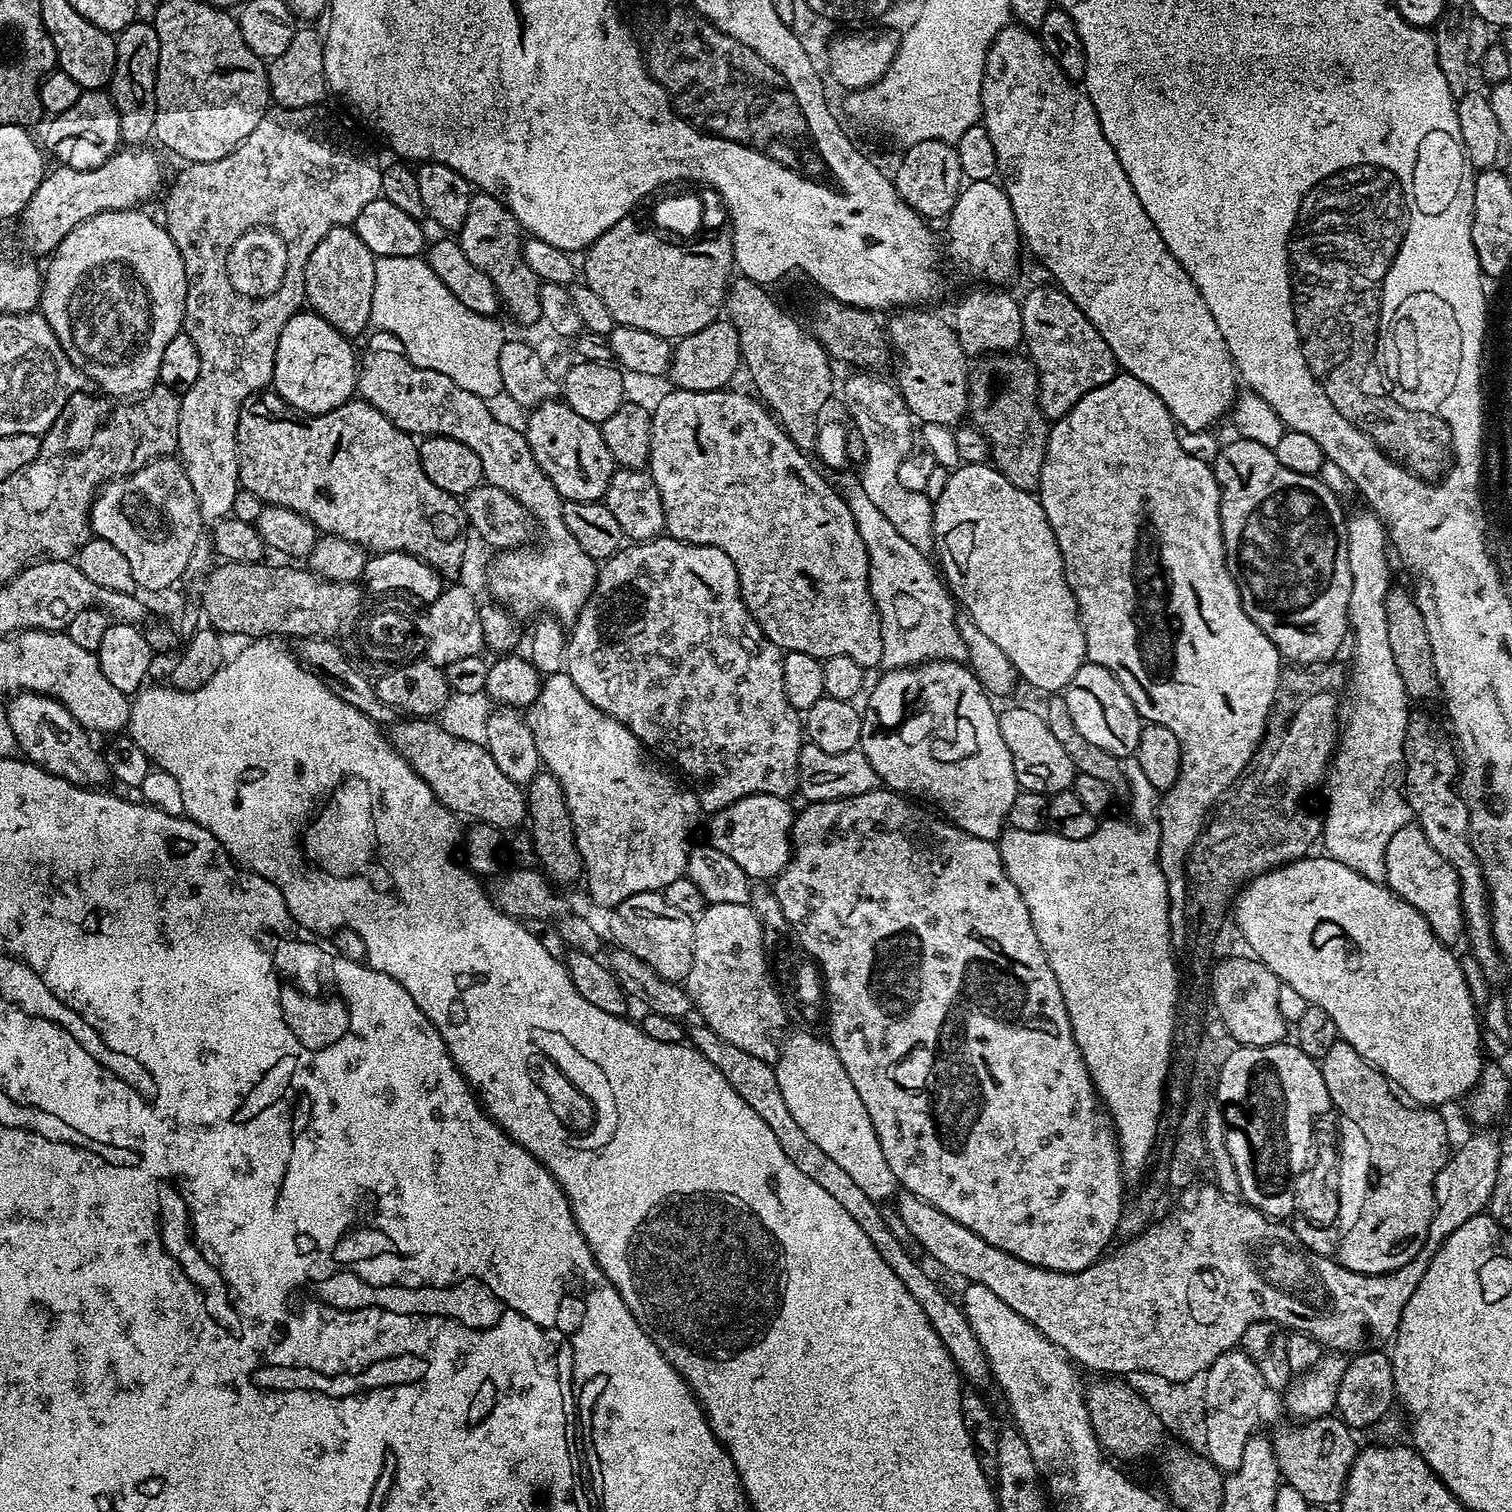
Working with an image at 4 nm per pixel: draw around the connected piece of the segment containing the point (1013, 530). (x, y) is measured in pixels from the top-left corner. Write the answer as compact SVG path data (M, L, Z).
M991 463L987 464L960 464L957 472L953 471L946 482L946 488L940 497L934 500L932 506L932 517L934 518L934 556L938 561L939 571L949 592L952 593L955 603L972 619L974 626L1010 658L1010 662L1016 667L1017 677L1036 688L1041 688L1044 694L1059 693L1078 674L1078 670L1086 663L1088 651L1084 641L1084 628L1080 624L1080 611L1076 605L1074 594L1066 582L1064 563L1058 542L1054 538L1054 530L1042 510L1039 499L1031 492L1018 490L1018 486L1011 484Z

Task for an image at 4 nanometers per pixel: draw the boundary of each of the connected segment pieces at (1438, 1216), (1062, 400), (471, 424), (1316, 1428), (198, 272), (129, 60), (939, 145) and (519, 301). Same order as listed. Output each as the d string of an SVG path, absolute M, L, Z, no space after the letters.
M1480 1130L1477 1136L1472 1136L1460 1149L1453 1151L1448 1161L1442 1166L1442 1170L1435 1179L1435 1194L1437 1207L1432 1216L1430 1230L1427 1232L1427 1240L1421 1250L1410 1260L1406 1266L1398 1266L1394 1273L1395 1279L1401 1280L1401 1285L1414 1284L1416 1289L1426 1269L1430 1266L1434 1256L1441 1248L1442 1242L1458 1230L1462 1223L1470 1218L1481 1215L1492 1198L1494 1186L1500 1169L1500 1141L1499 1135L1488 1132L1492 1130Z
M1059 287L1032 288L1022 296L1020 313L1027 355L1037 374L1037 402L1049 421L1061 420L1090 390L1106 386L1118 374L1118 365L1106 338L1094 330L1090 318L1074 306Z
M377 330L372 334L364 352L362 348L358 356L356 392L359 399L365 400L367 404L374 406L382 414L386 414L386 418L390 418L390 422L394 422L394 426L398 426L398 430L424 438L430 432L428 420L432 420L431 431L435 435L454 438L458 442L470 446L470 450L474 450L474 454L478 454L478 462L482 462L484 480L500 487L506 494L512 495L525 508L531 519L537 525L540 523L540 532L544 535L544 541L541 544L536 544L533 548L521 546L500 550L491 557L487 572L487 595L492 595L489 597L495 603L504 605L517 618L525 618L524 616L536 618L541 614L551 614L564 626L575 624L582 606L586 606L586 602L596 588L598 561L590 558L590 554L586 554L586 550L582 550L582 546L578 546L578 538L574 538L574 534L570 534L570 530L566 530L566 522L562 518L564 509L562 498L556 492L554 482L550 482L550 478L546 478L542 466L538 466L524 433L511 429L505 423L498 422L488 409L487 399L475 396L469 390L455 385L446 374L440 374L436 370L420 369L416 366L407 357L402 342L394 334Z
M1332 1414L1320 1416L1317 1420L1288 1423L1292 1424L1277 1423L1277 1428L1270 1432L1280 1475L1287 1487L1302 1494L1308 1499L1309 1505L1339 1505L1358 1451L1358 1443L1352 1437L1355 1436L1353 1429Z
M324 106L311 108L273 107L246 134L246 138L226 158L218 158L218 162L202 162L188 164L176 176L168 197L164 200L164 216L170 238L174 238L174 246L178 246L178 254L182 254L182 262L186 266L186 310L184 311L184 331L194 346L198 346L198 358L202 366L198 369L198 382L190 386L180 396L178 410L178 459L184 466L184 473L190 478L190 486L194 486L194 494L198 498L200 519L205 525L215 526L221 520L232 516L234 498L241 492L240 467L238 466L238 418L240 407L253 396L265 391L271 385L274 374L274 354L278 354L278 338L290 322L295 312L301 311L301 304L216 304L220 292L232 294L228 288L228 280L224 280L224 252L218 252L226 242L232 244L234 238L222 238L226 234L226 218L238 218L240 198L250 198L252 186L264 184L316 184L318 190L318 206L320 206L320 232L325 235L337 226L355 225L358 214L362 214L362 206L366 202L380 196L380 174L382 164L372 157L372 152L352 132L347 132Z
M137 18L130 26L126 26L116 36L116 65L110 85L112 101L120 115L120 139L125 145L140 146L153 139L156 127L156 71L158 70L158 54L160 43L156 33L155 23L143 24L143 19Z
M927 140L909 144L903 152L904 157L894 171L898 194L919 216L932 222L943 221L956 205L956 197L965 179L955 147L946 140Z
M477 191L470 202L470 210L466 214L466 222L462 222L458 233L458 243L462 254L478 266L490 278L500 295L503 311L509 312L520 326L525 326L540 318L540 287L542 281L536 276L536 269L531 263L524 261L520 253L520 223L510 214L510 210L502 201L490 194Z

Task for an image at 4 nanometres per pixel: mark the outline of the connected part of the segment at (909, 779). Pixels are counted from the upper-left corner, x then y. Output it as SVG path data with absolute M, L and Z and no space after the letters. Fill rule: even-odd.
M928 660L924 664L918 664L911 668L893 668L883 673L885 676L877 682L867 693L868 705L862 708L862 734L860 735L859 751L874 766L883 787L901 794L907 794L912 798L919 798L921 801L929 800L941 808L939 811L951 823L957 824L962 830L966 830L971 836L977 836L983 840L995 841L1000 833L1005 831L1006 821L1010 814L1010 806L1014 806L1014 798L1018 791L1016 783L1016 771L1014 762L1010 758L1010 750L1006 750L1006 741L1002 739L1002 730L998 730L998 708L995 708L993 697L984 691L980 679L973 674L967 663L959 660Z

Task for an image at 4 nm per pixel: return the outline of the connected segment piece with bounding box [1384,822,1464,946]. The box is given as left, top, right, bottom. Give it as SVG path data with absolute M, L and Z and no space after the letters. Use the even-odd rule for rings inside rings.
M1419 823L1404 824L1402 830L1390 838L1390 846L1386 846L1384 855L1384 880L1400 899L1410 902L1410 906L1430 922L1445 944L1455 945L1455 940L1464 936L1460 879L1454 866L1450 866L1434 846L1430 846L1430 838L1426 838Z

